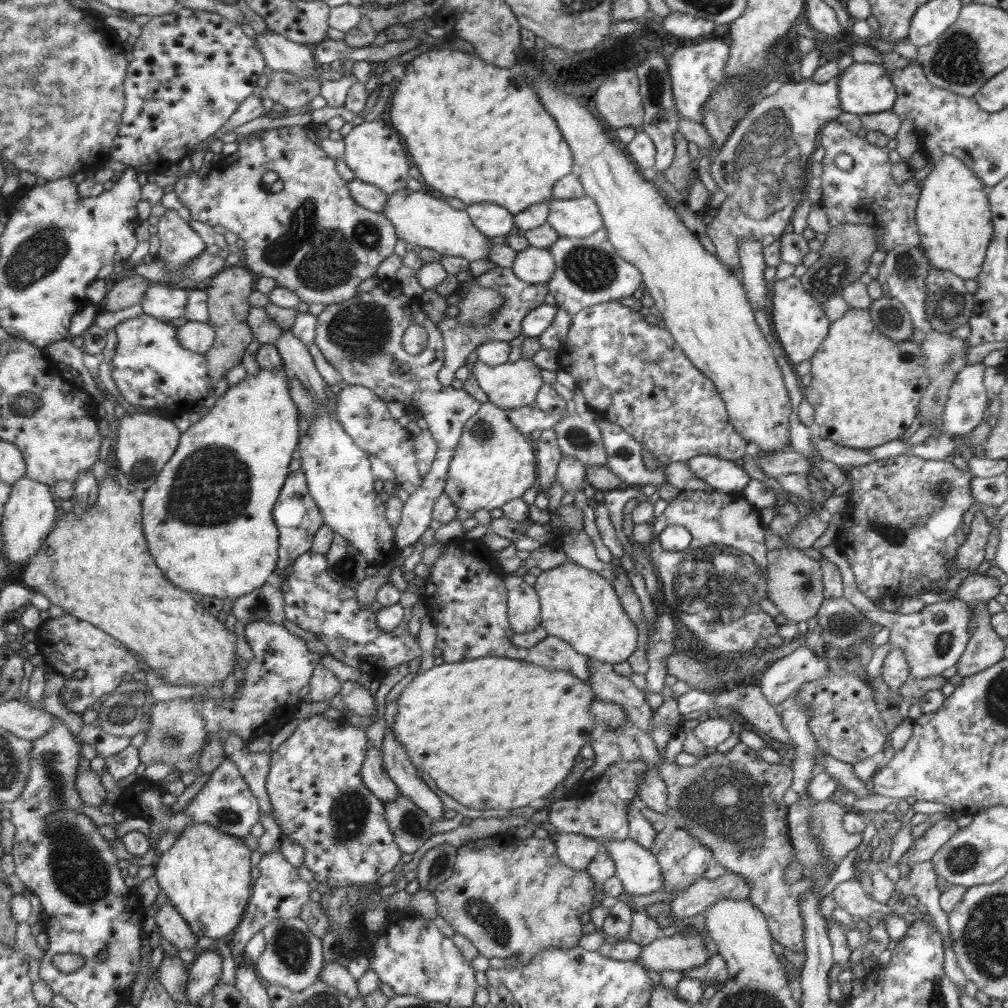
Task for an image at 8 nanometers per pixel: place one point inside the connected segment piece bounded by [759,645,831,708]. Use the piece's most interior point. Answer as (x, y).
(786, 676)

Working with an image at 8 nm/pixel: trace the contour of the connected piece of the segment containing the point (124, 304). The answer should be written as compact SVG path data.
M135 274L121 282L110 283L110 289L104 296L102 311L117 311L140 304L145 290L153 284L146 278Z

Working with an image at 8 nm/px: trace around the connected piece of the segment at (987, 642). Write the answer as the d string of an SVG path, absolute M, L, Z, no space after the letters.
M987 601L970 602L971 618L968 624L969 642L962 657L955 665L960 677L968 677L980 671L990 670L1005 659L1007 648L991 624L992 614L988 612Z

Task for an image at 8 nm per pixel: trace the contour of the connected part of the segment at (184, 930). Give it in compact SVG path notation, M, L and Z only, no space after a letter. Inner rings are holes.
M163 904L156 911L155 920L162 936L179 950L190 950L198 944L196 933L172 904Z

